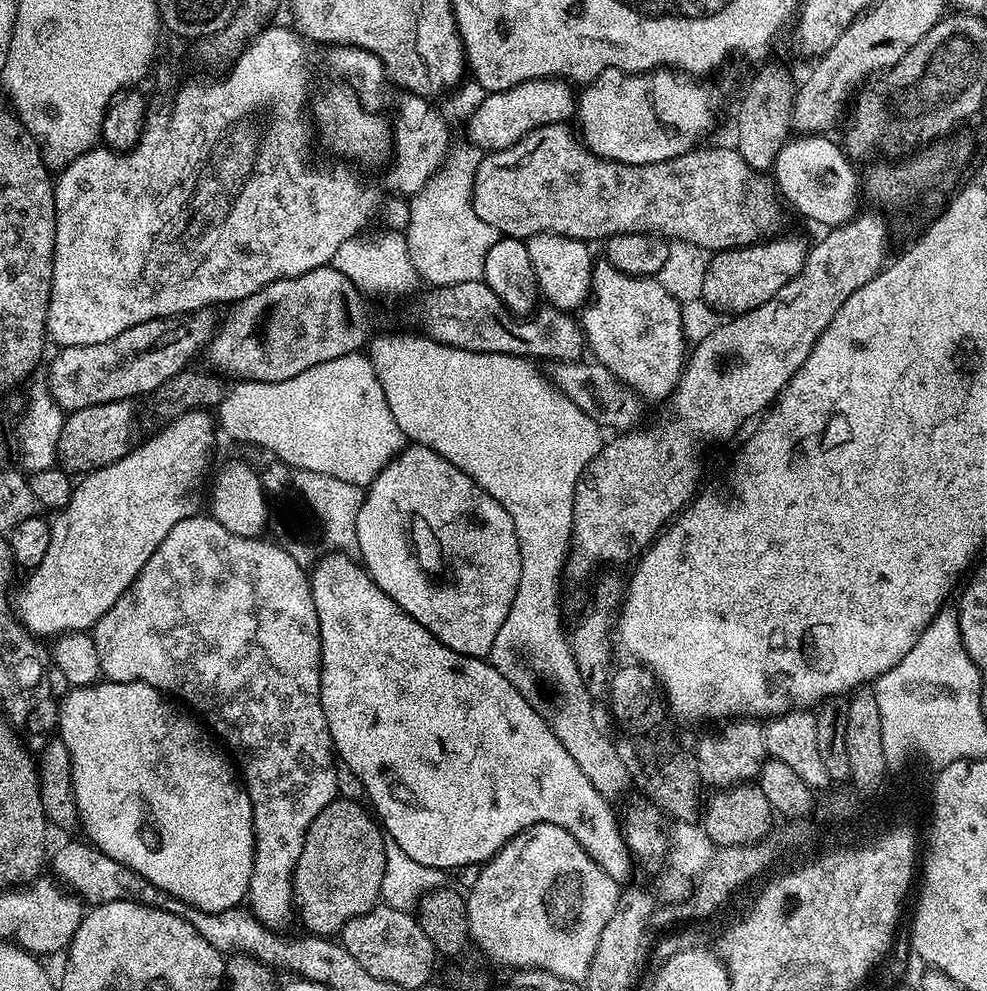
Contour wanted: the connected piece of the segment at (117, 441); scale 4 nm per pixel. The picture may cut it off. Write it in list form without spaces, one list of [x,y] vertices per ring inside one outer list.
[[[131,399],[115,400],[69,411],[65,415],[62,434],[56,447],[59,463],[69,473],[76,474],[79,471],[85,474],[127,456],[134,447],[132,439],[136,436],[136,412],[132,404]]]

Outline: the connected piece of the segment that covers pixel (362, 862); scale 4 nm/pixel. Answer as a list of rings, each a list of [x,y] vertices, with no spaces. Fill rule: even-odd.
[[[332,800],[326,810],[314,818],[306,834],[292,875],[294,912],[304,923],[305,933],[321,938],[335,937],[343,933],[346,922],[381,903],[380,891],[390,852],[384,849],[385,833],[373,813],[365,805],[364,808],[356,800]]]

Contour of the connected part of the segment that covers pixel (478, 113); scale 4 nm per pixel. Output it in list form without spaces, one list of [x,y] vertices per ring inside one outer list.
[[[550,79],[527,80],[510,90],[490,92],[482,106],[478,106],[478,110],[474,110],[466,122],[466,128],[469,128],[467,139],[481,150],[497,152],[518,142],[535,128],[571,121],[571,116],[573,119],[578,108],[577,97],[574,92],[572,96],[571,90],[573,91],[567,83]]]

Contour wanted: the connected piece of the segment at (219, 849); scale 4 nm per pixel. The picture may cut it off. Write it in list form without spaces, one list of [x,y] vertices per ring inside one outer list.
[[[141,680],[97,682],[71,691],[58,704],[58,736],[70,750],[72,799],[79,823],[88,831],[87,839],[193,908],[221,912],[241,907],[248,895],[256,853],[252,797],[213,733],[175,699]]]

